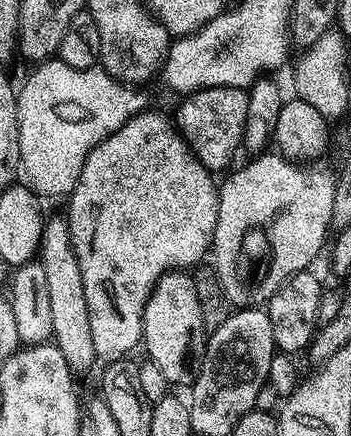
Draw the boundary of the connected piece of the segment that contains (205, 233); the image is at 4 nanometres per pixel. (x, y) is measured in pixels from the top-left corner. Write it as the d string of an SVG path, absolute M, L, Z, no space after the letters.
M149 108L143 109L134 117L127 120L120 129L112 132L88 156L84 168L80 172L80 180L76 188L68 196L70 202L70 243L74 245L76 260L80 260L80 272L84 276L84 300L88 300L88 324L92 324L92 345L96 348L96 359L109 364L112 362L123 361L126 354L134 345L142 342L142 317L146 301L150 299L150 294L154 286L163 274L170 273L171 270L182 270L183 268L194 268L207 257L214 241L214 229L216 228L216 216L218 215L218 188L219 183L214 182L215 175L200 164L200 160L190 150L189 143L182 136L181 129L173 121L170 122L162 114L157 114Z

